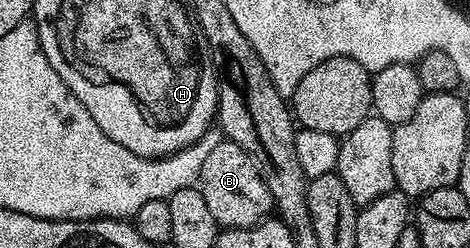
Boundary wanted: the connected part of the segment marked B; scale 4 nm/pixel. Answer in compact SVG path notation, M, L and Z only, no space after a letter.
M222 141L202 161L198 186L214 221L221 228L252 227L273 214L272 194L266 181L260 176L255 159L240 148L237 143Z

